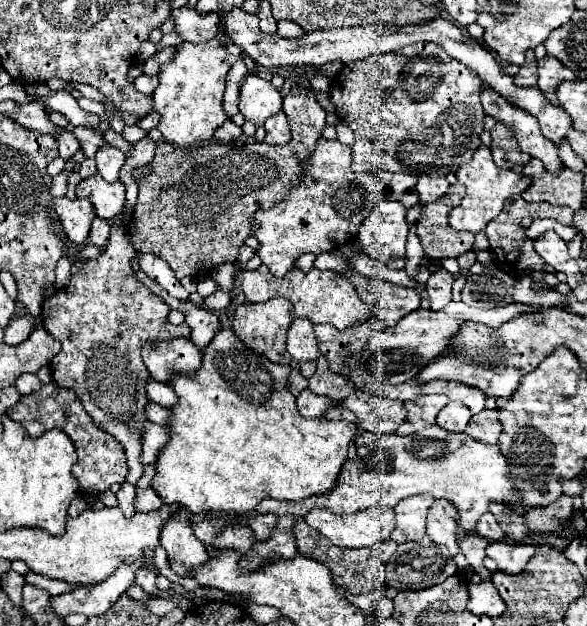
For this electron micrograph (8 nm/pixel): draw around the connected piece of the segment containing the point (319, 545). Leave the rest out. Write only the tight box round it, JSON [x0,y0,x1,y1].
[293,518,397,594]

